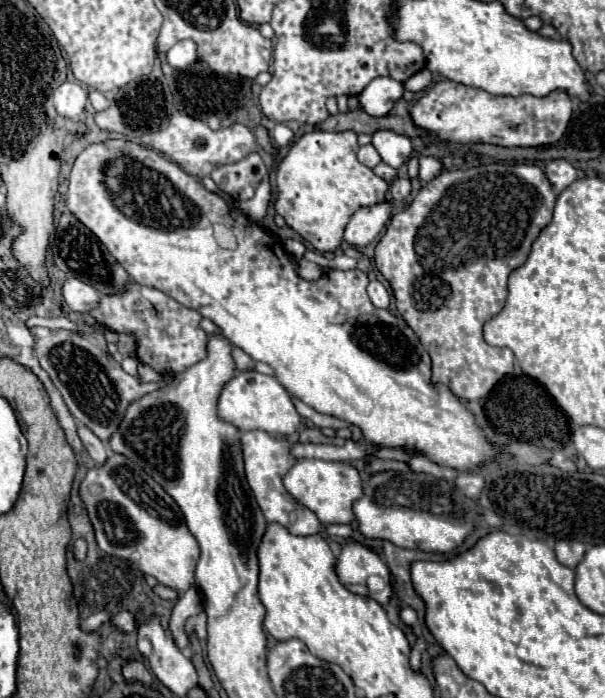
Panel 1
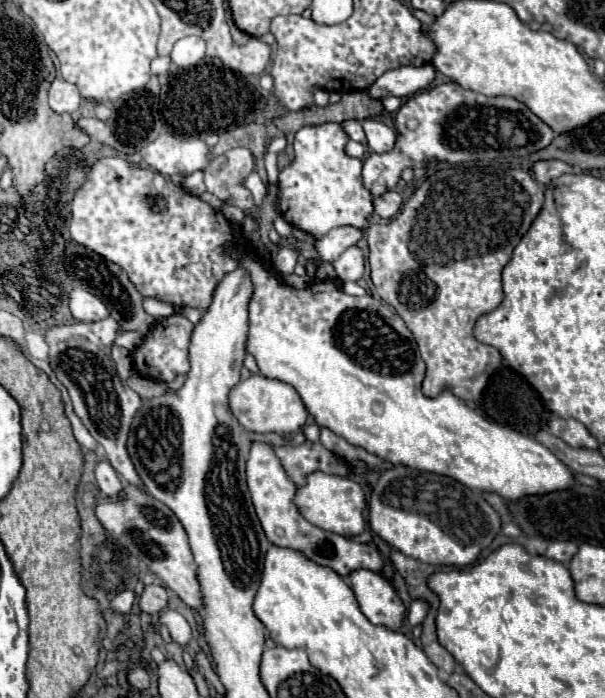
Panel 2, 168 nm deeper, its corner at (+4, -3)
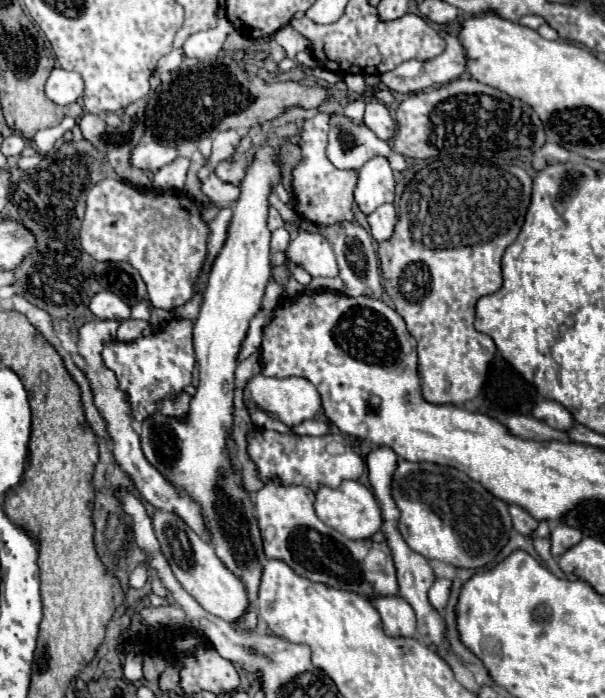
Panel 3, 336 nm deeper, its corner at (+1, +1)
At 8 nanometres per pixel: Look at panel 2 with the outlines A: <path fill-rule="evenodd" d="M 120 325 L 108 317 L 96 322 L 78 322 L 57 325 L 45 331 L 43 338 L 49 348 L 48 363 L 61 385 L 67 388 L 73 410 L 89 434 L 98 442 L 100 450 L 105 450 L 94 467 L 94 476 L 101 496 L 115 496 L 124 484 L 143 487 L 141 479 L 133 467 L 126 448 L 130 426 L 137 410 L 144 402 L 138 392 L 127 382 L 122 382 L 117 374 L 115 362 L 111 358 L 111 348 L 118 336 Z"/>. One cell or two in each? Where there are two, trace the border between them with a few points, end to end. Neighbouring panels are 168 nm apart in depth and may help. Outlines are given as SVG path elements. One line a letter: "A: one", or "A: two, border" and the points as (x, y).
A: two, border (104, 456), (114, 470), (123, 484)

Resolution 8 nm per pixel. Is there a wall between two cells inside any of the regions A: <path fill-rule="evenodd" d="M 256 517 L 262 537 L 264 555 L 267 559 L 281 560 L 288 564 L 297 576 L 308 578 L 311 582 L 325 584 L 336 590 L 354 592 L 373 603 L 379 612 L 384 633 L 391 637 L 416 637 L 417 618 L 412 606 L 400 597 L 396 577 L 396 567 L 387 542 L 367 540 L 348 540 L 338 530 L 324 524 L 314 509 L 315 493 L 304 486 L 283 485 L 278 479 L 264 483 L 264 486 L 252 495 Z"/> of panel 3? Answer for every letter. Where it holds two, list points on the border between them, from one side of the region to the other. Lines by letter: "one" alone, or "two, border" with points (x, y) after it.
A: two, border (398, 595), (378, 596), (373, 602)

